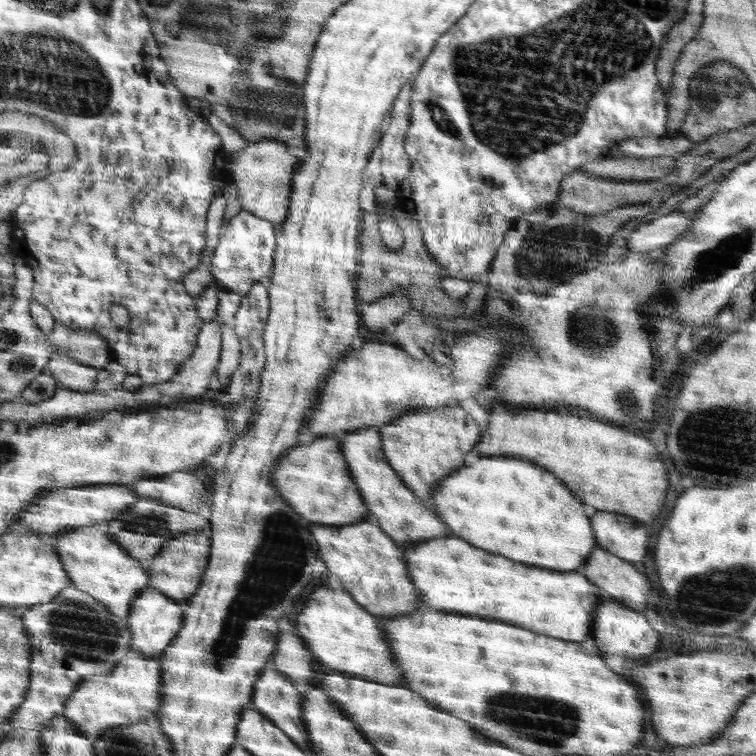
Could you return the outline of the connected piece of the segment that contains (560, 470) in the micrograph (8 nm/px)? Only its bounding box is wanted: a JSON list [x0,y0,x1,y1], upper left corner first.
[466,406,668,524]

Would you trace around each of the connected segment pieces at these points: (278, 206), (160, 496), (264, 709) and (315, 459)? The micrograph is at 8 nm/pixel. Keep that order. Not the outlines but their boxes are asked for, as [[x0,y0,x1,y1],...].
[[230,140,301,223],[128,470,210,515],[253,664,312,750],[272,436,370,526]]

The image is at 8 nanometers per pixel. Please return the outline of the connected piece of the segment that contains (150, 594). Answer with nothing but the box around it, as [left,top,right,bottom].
[128,589,185,657]

